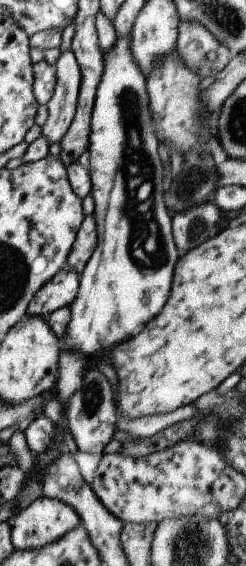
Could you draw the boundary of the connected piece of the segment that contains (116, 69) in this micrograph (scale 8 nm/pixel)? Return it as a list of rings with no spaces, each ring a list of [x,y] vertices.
[[[131,32],[127,38],[117,34],[113,47],[104,53],[103,74],[97,88],[90,124],[89,176],[92,182],[97,246],[80,274],[79,290],[70,304],[70,321],[61,347],[83,356],[106,354],[109,348],[137,336],[145,324],[165,306],[178,259],[172,228],[172,215],[164,203],[163,162],[159,157],[153,130],[146,80],[131,54]]]

